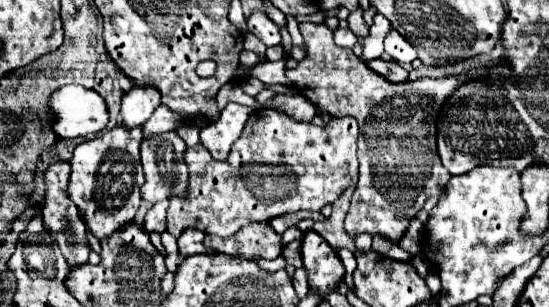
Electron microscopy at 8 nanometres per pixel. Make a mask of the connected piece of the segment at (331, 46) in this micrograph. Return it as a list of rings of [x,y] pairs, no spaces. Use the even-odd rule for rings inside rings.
[[[301,22],[299,30],[305,36],[307,56],[293,70],[287,68],[285,76],[317,108],[331,116],[353,116],[359,122],[359,182],[345,218],[345,230],[351,236],[357,232],[383,234],[397,242],[425,200],[439,196],[451,178],[437,154],[435,124],[445,98],[465,82],[505,82],[509,80],[509,66],[505,66],[505,60],[495,60],[461,76],[427,76],[393,84],[373,72],[351,48],[337,46],[329,26]]]

